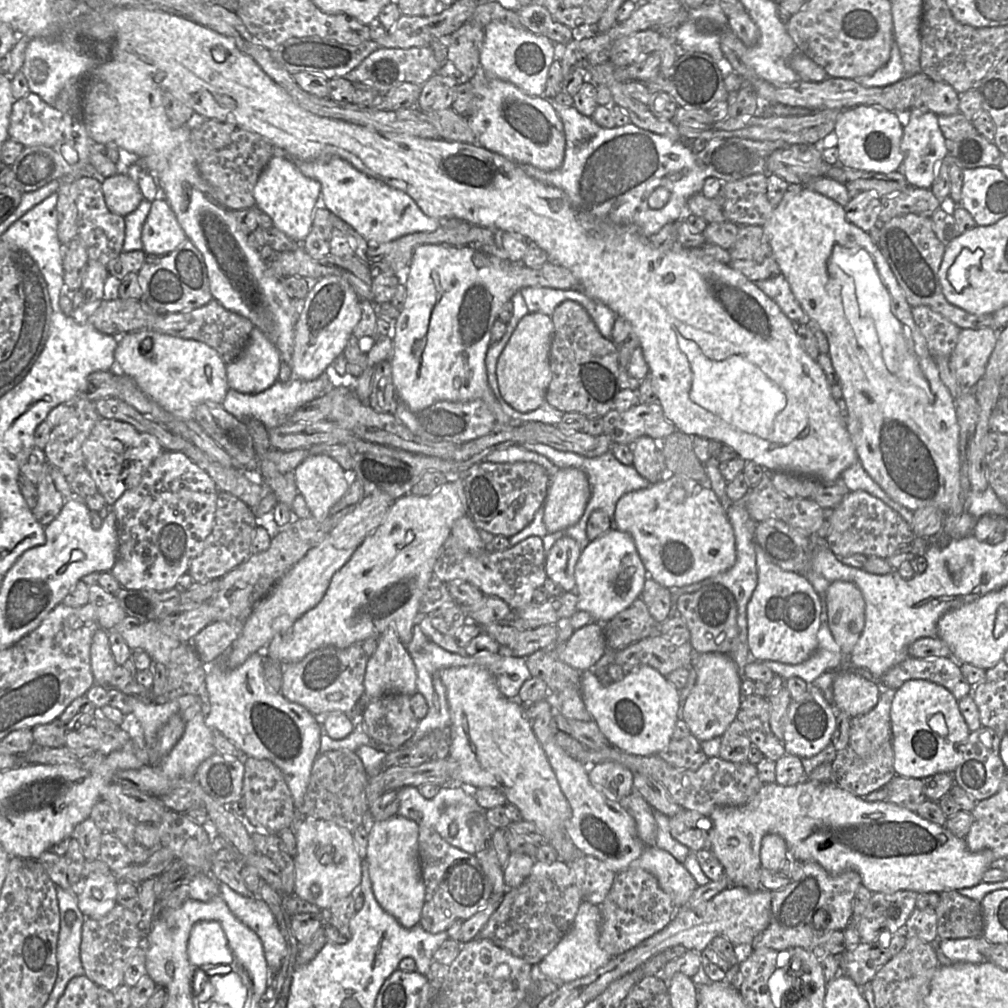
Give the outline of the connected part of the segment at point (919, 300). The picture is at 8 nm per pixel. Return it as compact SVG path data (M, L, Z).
M911 213L881 223L877 246L888 262L911 307L927 306L960 329L992 328L995 330L992 314L974 315L950 304L945 299L939 280L939 268L946 247L937 238L930 218Z

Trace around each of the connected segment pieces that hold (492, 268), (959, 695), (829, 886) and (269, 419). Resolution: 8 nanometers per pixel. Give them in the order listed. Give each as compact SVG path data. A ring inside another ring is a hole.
M429 244L417 247L409 263L404 305L391 333L393 349L389 360L398 399L412 412L419 412L438 401L466 402L481 399L496 422L512 426L522 424L502 410L493 394L487 380L485 356L491 345L493 323L503 304L522 288L534 286L560 290L580 289L578 280L570 270L550 262L532 269L522 263L501 260L471 246Z
M952 657L908 658L889 669L876 683L883 689L897 690L908 680L924 679L943 686L957 701L971 695L971 686L963 677L960 664Z
M813 861L803 862L803 872L799 879L792 880L780 890L772 891L771 918L768 927L755 938L751 949L772 948L784 950L802 947L820 954L820 947L832 932L843 931L853 919L853 898L861 884L861 877L854 870L830 874ZM820 909L827 911L828 922L825 927L816 929L813 915Z
M324 373L310 381L293 377L288 382L277 380L268 389L256 394L241 393L230 388L221 405L227 412L242 421L245 418L253 417L262 422L267 429L271 429L288 423L289 417L296 409L325 394L331 388L331 382Z

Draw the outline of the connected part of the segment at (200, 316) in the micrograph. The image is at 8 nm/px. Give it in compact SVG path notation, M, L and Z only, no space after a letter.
M213 299L199 308L185 312L160 314L156 316L150 329L174 337L203 342L215 349L227 365L241 355L253 327L253 323L248 318L224 308Z

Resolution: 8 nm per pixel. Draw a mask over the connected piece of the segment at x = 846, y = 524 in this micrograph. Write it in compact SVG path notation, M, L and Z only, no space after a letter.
M849 491L834 508L826 544L837 557L862 554L886 559L899 546L909 545L914 537L903 518L880 499L865 491Z

